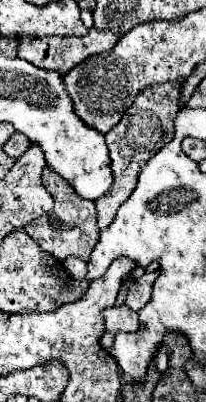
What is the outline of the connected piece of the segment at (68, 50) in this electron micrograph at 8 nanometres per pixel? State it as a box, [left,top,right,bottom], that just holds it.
[19,28,119,74]

